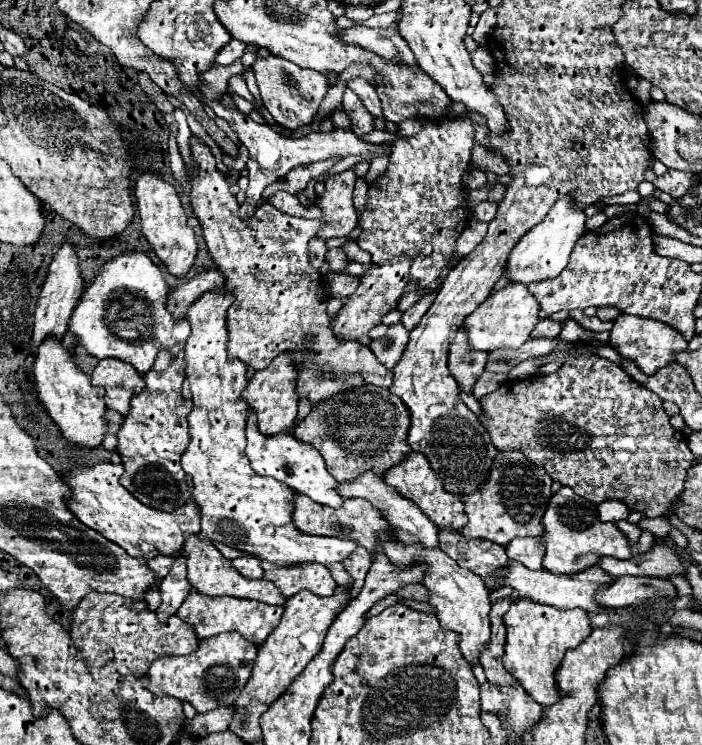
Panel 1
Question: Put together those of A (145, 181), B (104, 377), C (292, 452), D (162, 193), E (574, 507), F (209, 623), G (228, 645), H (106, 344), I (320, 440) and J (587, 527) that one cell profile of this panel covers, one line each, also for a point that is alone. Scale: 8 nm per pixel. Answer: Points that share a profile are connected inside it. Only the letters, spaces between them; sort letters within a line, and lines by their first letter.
A D
B
C
E J
F
G
H
I

